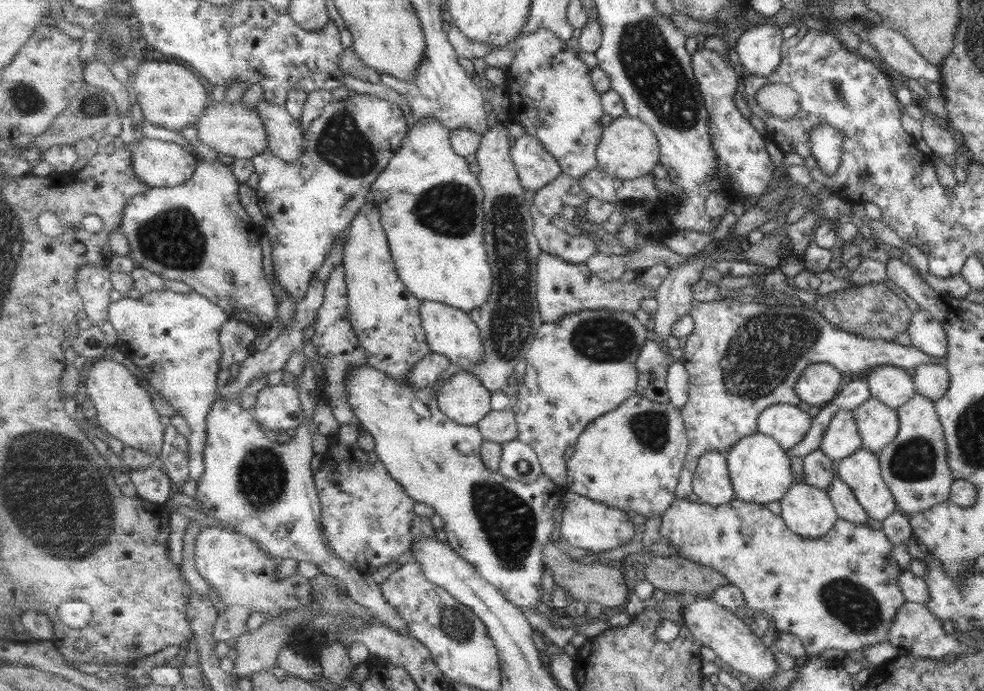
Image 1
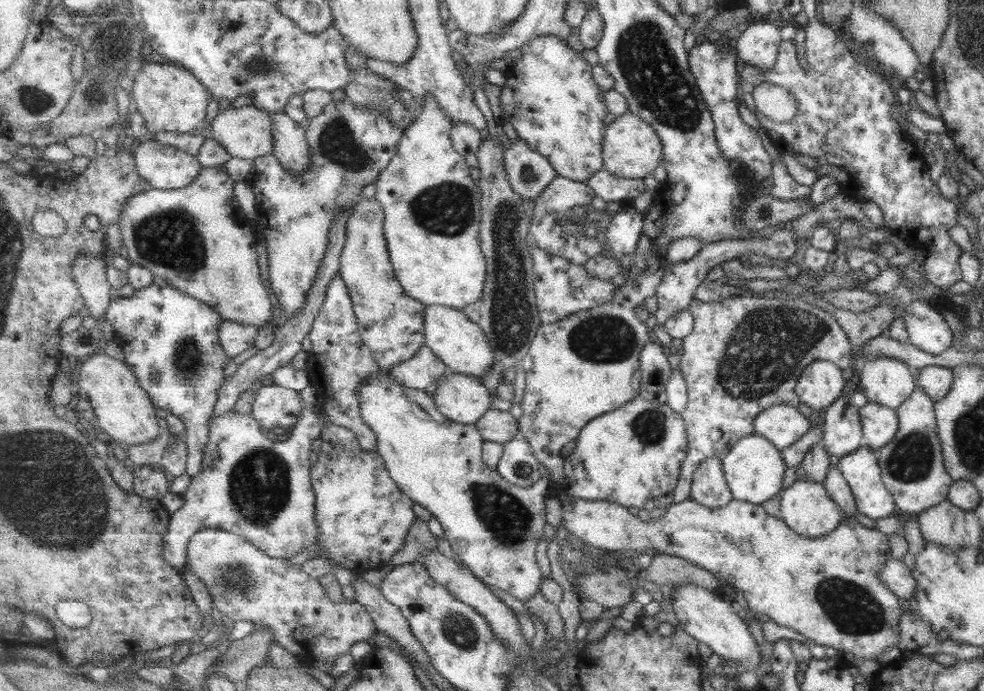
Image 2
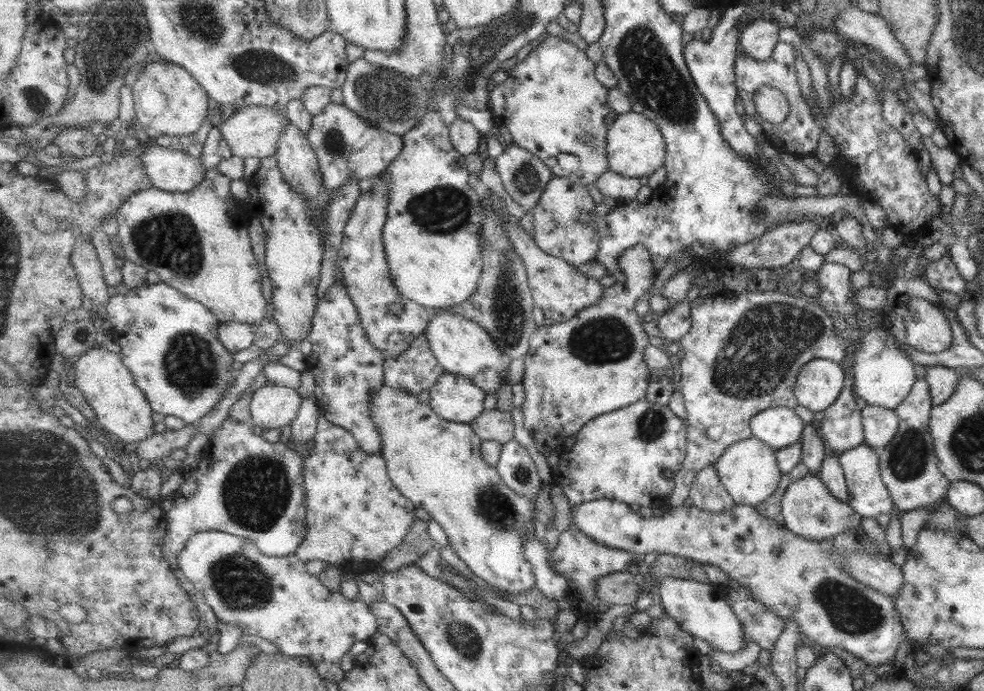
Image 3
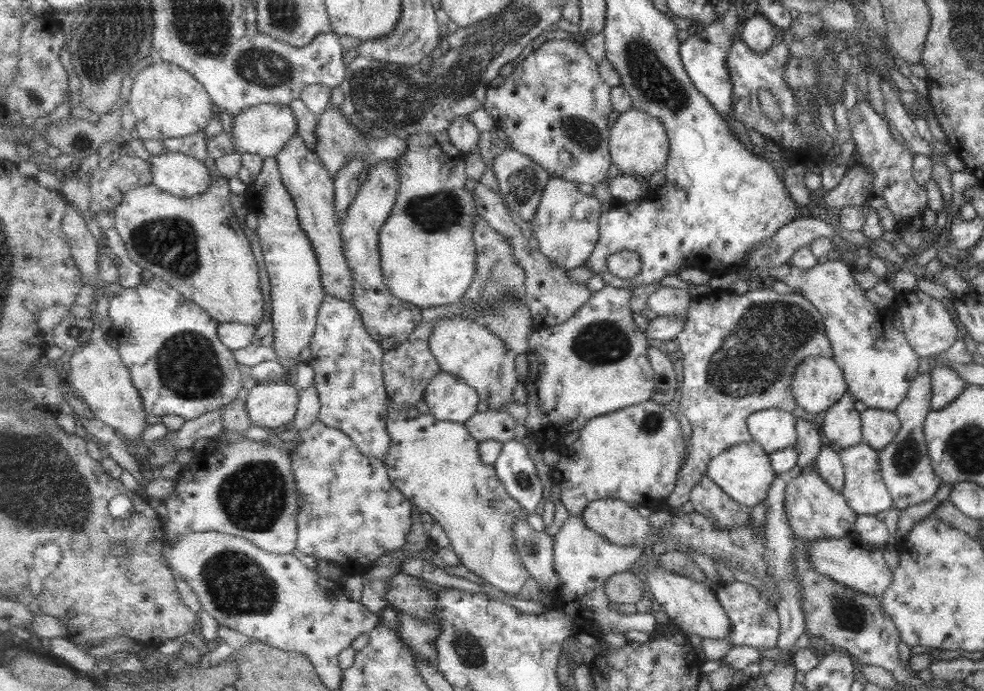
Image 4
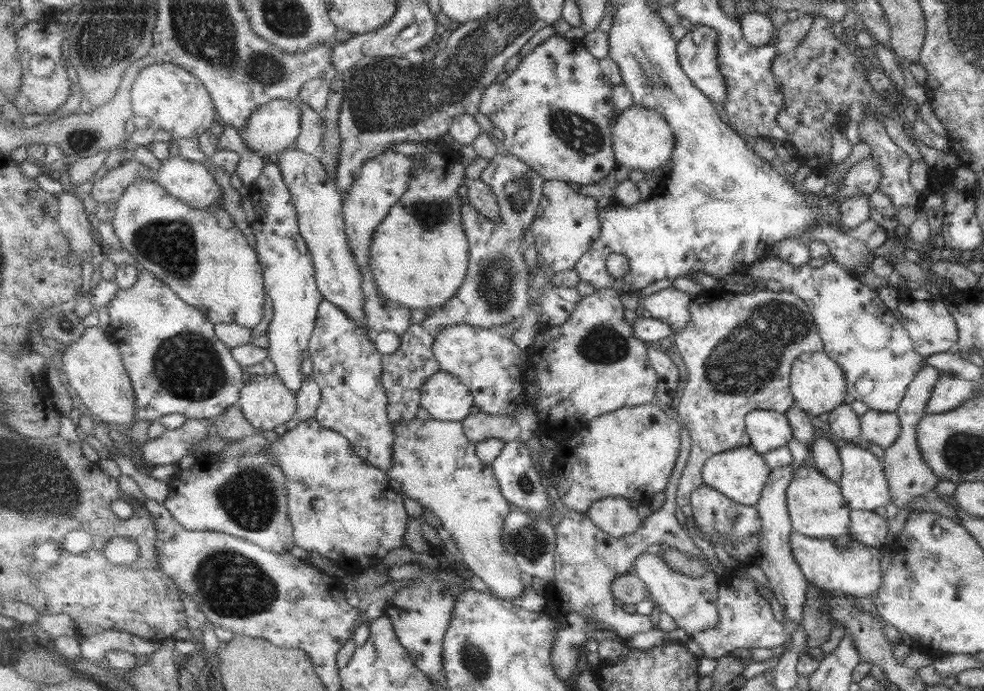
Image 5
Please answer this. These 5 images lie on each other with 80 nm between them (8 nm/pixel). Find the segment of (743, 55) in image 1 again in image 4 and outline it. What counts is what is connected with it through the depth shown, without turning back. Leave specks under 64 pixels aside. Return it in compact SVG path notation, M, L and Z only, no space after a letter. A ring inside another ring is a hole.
M756 14L744 22L740 37L755 51L767 52L778 41L777 31L763 14Z

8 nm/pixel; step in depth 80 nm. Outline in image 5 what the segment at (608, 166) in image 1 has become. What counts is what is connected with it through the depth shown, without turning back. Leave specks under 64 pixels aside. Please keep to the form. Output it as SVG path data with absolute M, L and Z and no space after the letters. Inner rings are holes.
M634 104L631 108L621 112L617 125L613 126L613 152L617 154L618 164L628 170L641 170L648 176L648 172L652 172L651 170L657 170L657 168L661 168L667 161L671 161L674 150L675 136L673 136L671 126L661 116L660 112L653 109L646 109Z

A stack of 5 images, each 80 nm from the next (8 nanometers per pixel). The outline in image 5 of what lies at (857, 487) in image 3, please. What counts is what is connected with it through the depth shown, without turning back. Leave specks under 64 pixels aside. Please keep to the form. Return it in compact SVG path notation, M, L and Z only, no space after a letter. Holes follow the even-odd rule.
M837 443L836 451L839 453L842 473L838 484L841 496L847 506L853 510L873 511L879 506L885 506L890 502L890 494L884 477L880 459L877 459L867 449L857 447L850 443Z

